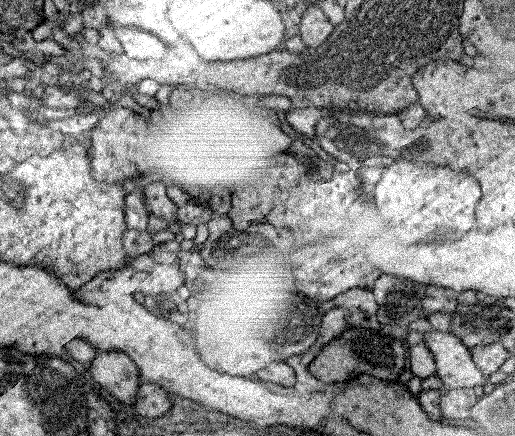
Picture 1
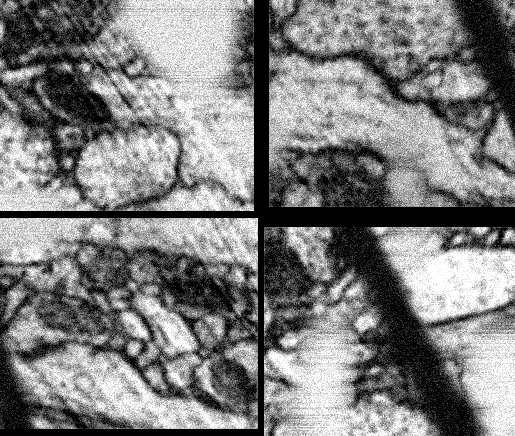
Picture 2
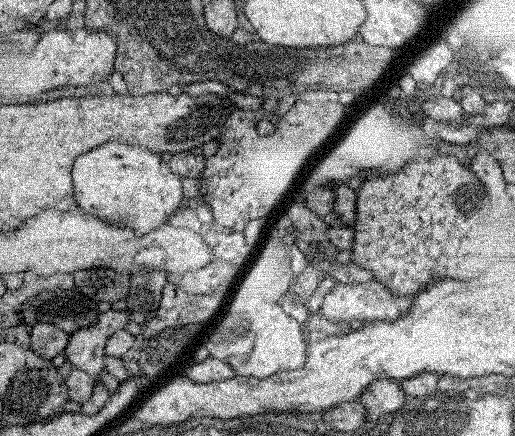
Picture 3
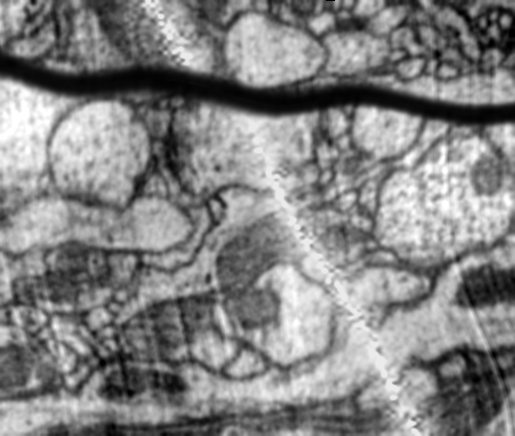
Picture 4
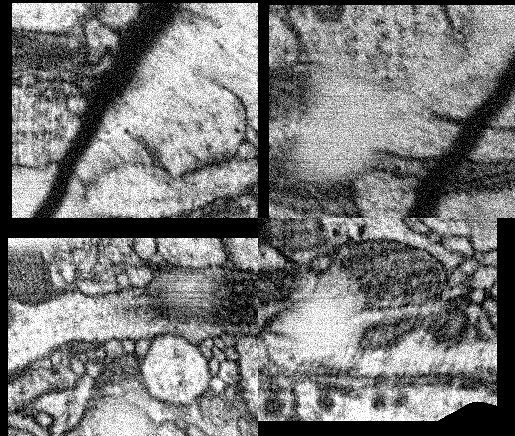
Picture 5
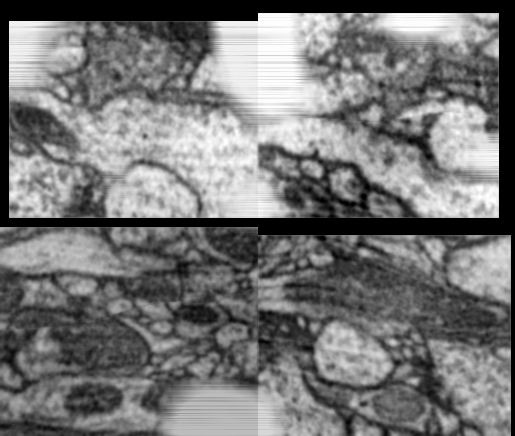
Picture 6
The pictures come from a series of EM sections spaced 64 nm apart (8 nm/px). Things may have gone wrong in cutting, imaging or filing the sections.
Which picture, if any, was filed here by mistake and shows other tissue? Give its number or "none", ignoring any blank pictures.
none

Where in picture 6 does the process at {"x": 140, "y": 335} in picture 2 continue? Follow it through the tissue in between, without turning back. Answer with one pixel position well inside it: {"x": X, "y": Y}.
{"x": 162, "y": 328}

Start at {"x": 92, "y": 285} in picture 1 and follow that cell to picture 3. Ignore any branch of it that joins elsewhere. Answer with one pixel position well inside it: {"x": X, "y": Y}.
{"x": 371, "y": 302}

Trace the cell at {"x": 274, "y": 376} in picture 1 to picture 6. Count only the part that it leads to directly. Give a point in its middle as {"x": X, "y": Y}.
{"x": 2, "y": 375}

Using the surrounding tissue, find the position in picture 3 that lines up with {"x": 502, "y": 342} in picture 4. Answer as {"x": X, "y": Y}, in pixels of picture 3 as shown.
{"x": 479, "y": 366}

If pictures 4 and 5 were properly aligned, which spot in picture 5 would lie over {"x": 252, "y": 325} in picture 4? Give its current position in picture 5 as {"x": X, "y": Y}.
{"x": 292, "y": 296}

